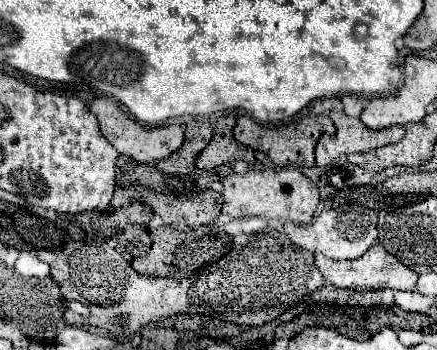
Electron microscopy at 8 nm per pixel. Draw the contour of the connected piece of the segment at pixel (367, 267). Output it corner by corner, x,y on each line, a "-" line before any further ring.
369,248
361,258
349,260
349,262
339,262
331,260
323,254
315,254
315,264
323,278
337,288
357,288
357,290
371,290
371,288
393,288
393,290
413,290
419,274
401,264
395,256
391,256
385,248

